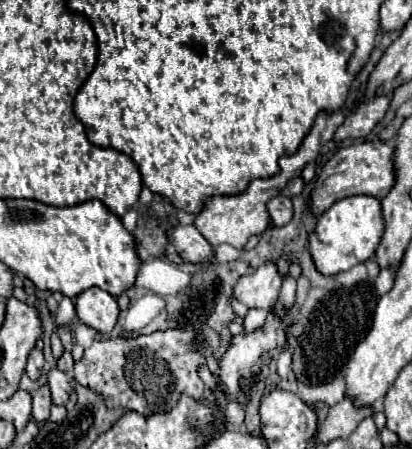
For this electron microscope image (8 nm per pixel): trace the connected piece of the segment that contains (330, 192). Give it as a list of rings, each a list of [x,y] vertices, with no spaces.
[[[382,140],[372,142],[358,142],[348,148],[338,150],[320,170],[316,178],[316,188],[312,192],[312,212],[322,214],[328,210],[336,200],[356,196],[356,194],[370,194],[376,198],[384,198],[396,182],[394,170],[394,148]]]

